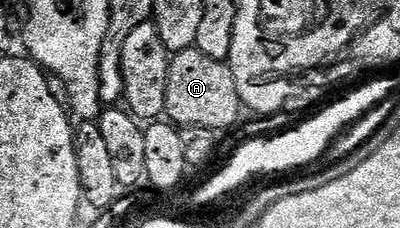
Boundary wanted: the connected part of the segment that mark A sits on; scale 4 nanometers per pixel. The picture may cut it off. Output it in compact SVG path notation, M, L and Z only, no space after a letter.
M195 48L191 50L177 50L171 55L170 84L166 96L168 105L166 114L177 127L201 126L202 128L214 128L221 132L227 131L227 126L232 126L240 118L242 111L242 90L239 90L238 80L232 74L231 65L210 60L210 56L203 54Z

